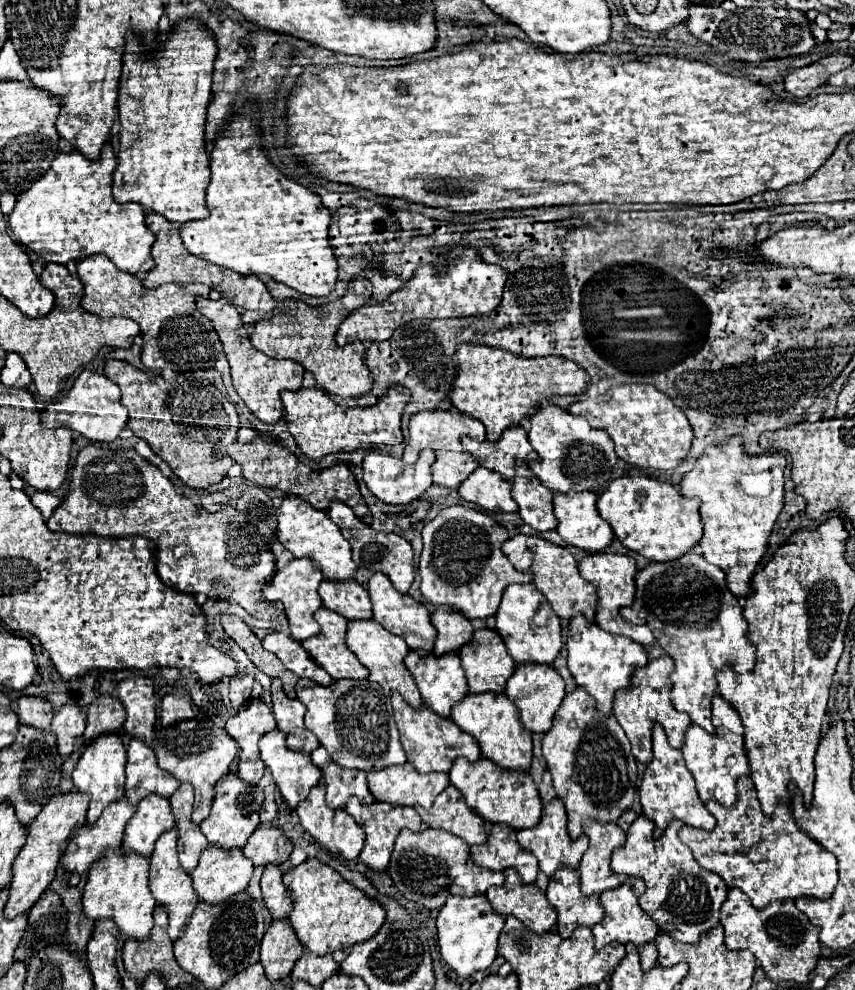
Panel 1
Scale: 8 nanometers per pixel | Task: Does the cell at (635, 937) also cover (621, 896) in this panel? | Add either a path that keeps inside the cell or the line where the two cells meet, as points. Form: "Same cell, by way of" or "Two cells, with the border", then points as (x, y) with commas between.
Same cell, by way of (633, 931)

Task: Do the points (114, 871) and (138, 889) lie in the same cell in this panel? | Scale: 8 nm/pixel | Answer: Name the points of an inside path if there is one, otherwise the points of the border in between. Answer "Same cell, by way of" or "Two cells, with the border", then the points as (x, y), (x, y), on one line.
Same cell, by way of (121, 888)

